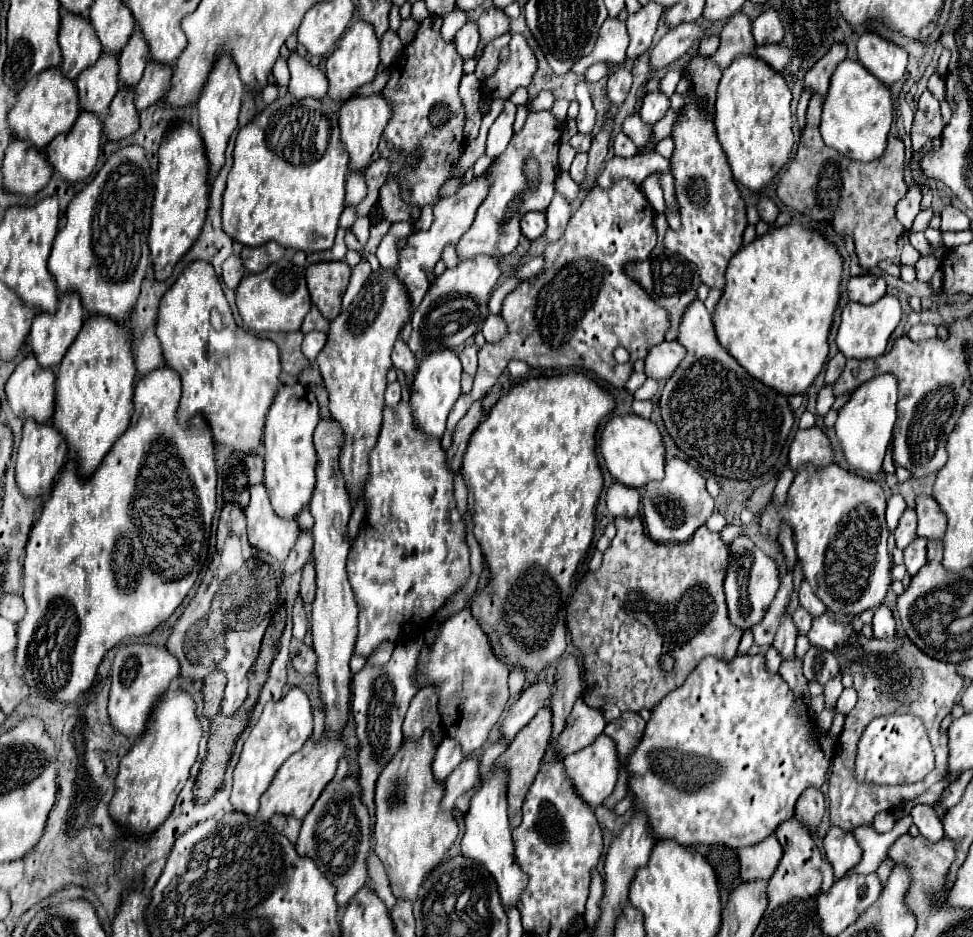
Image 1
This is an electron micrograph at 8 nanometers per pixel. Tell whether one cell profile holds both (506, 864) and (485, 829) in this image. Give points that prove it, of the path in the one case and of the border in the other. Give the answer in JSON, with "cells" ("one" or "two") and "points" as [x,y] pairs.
{"cells":"one","points":[[494,845]]}

